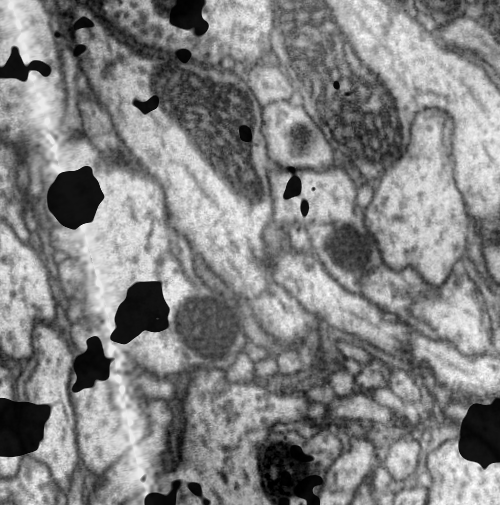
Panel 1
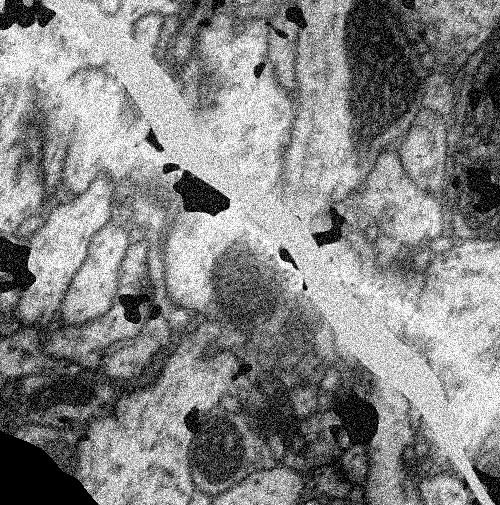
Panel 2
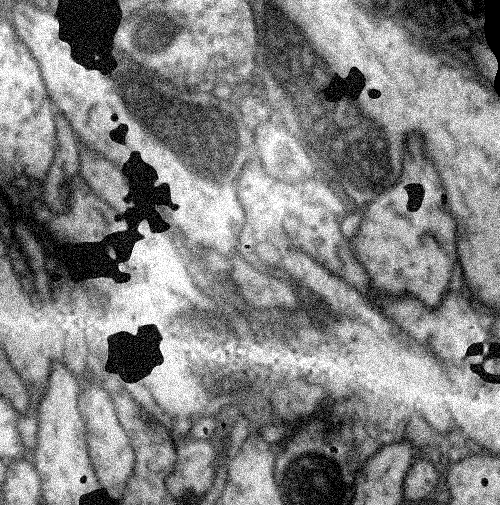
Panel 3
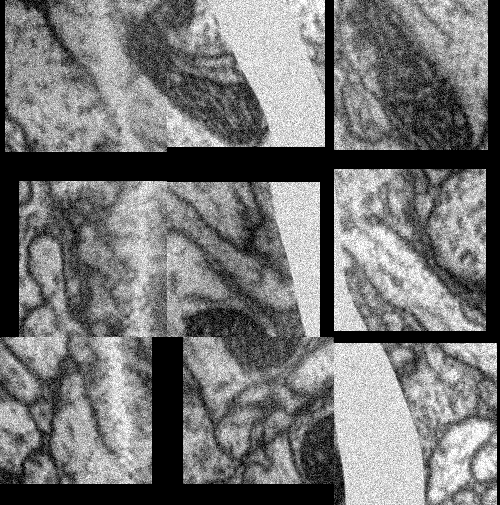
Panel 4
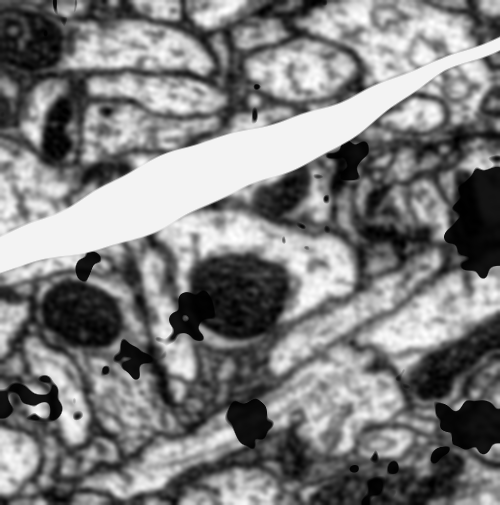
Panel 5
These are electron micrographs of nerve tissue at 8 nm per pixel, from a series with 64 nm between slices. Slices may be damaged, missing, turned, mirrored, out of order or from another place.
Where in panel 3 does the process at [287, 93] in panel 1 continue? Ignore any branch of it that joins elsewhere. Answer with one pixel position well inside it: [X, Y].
[253, 111]

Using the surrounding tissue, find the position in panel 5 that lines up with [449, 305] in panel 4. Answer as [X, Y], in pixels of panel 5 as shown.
[188, 466]

